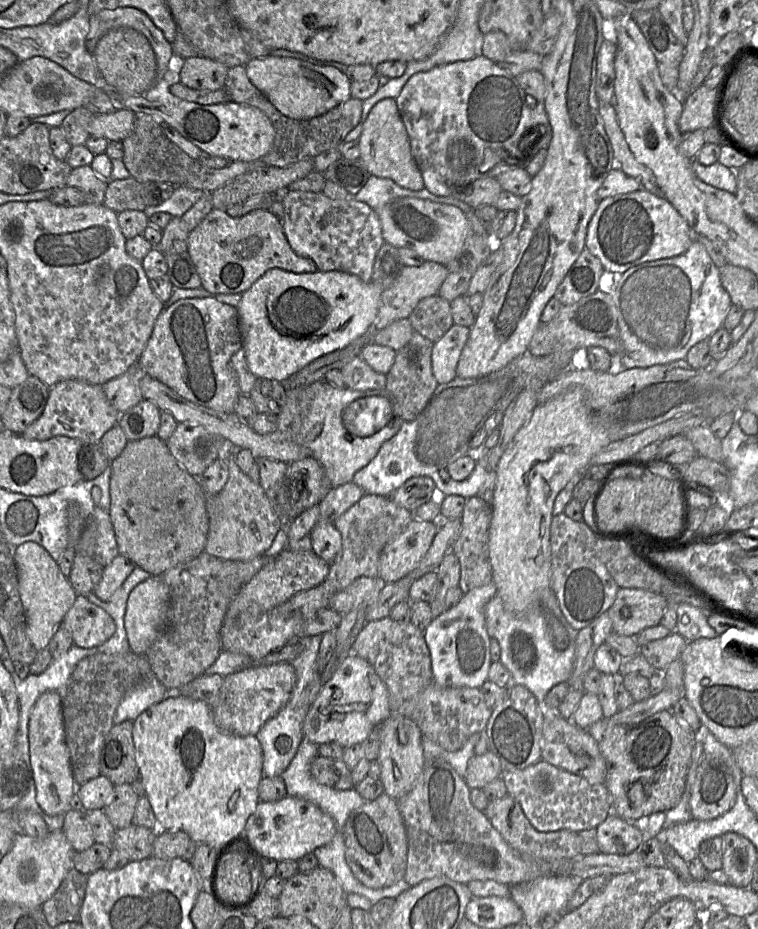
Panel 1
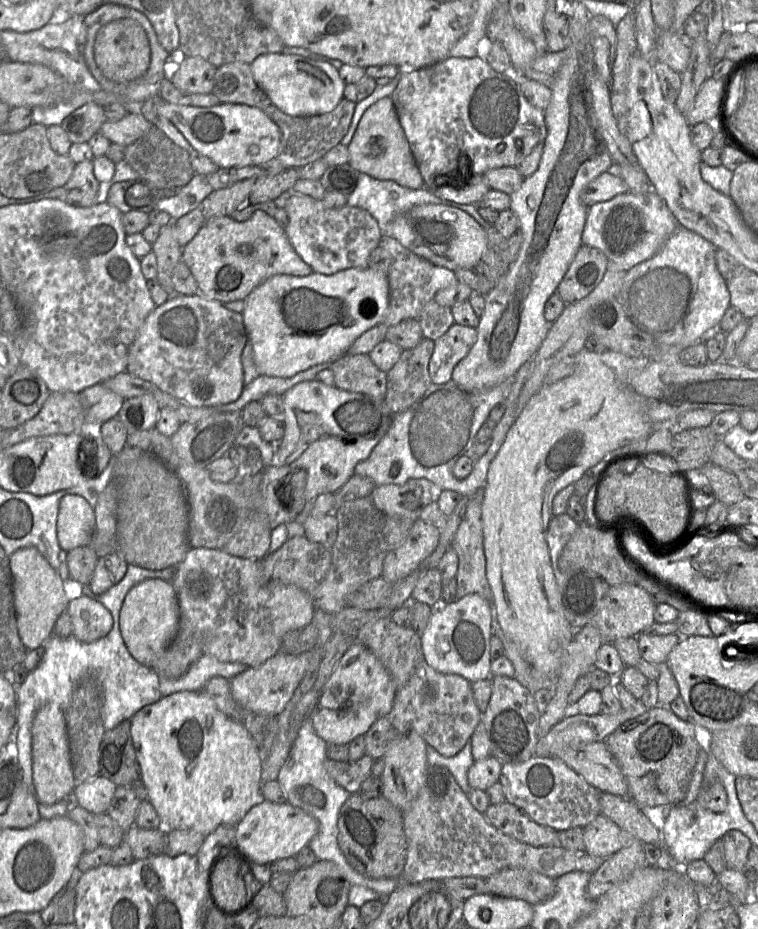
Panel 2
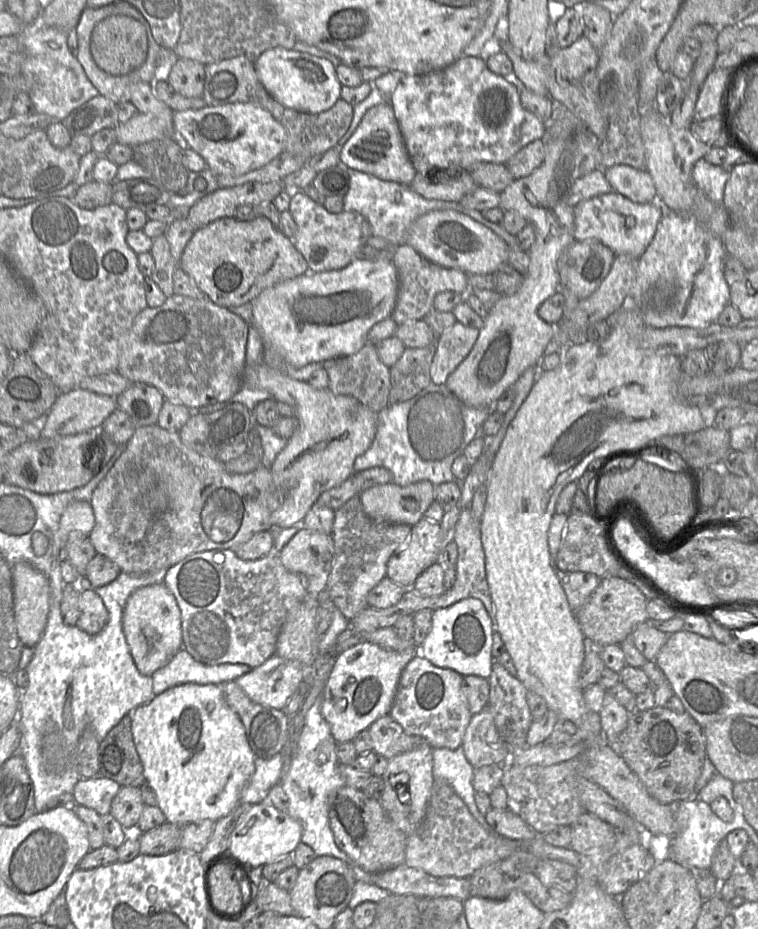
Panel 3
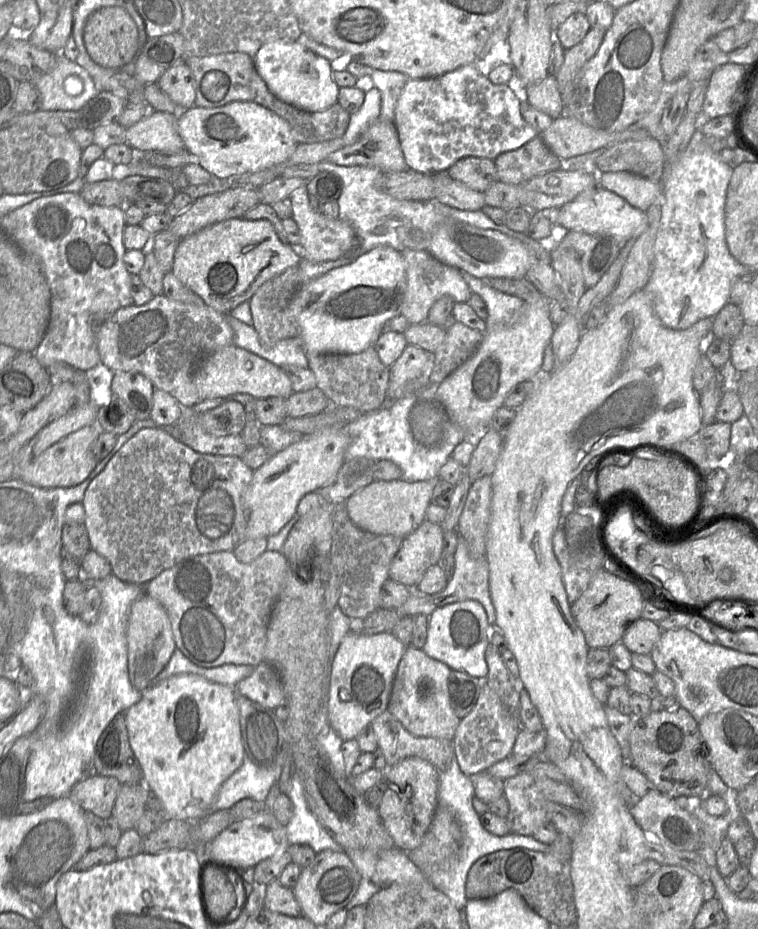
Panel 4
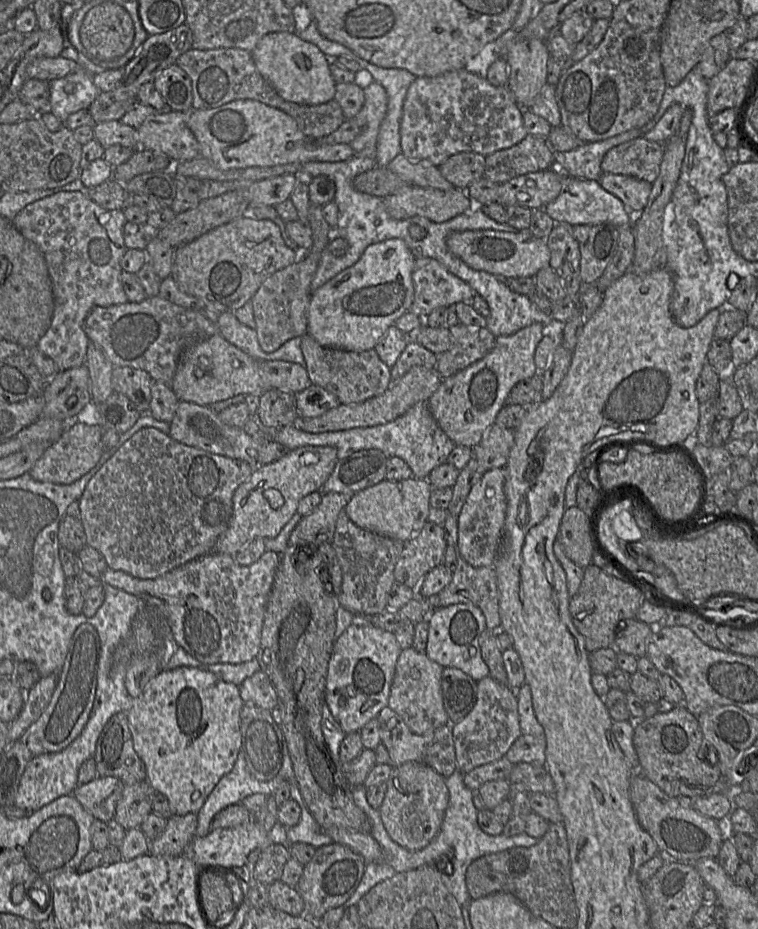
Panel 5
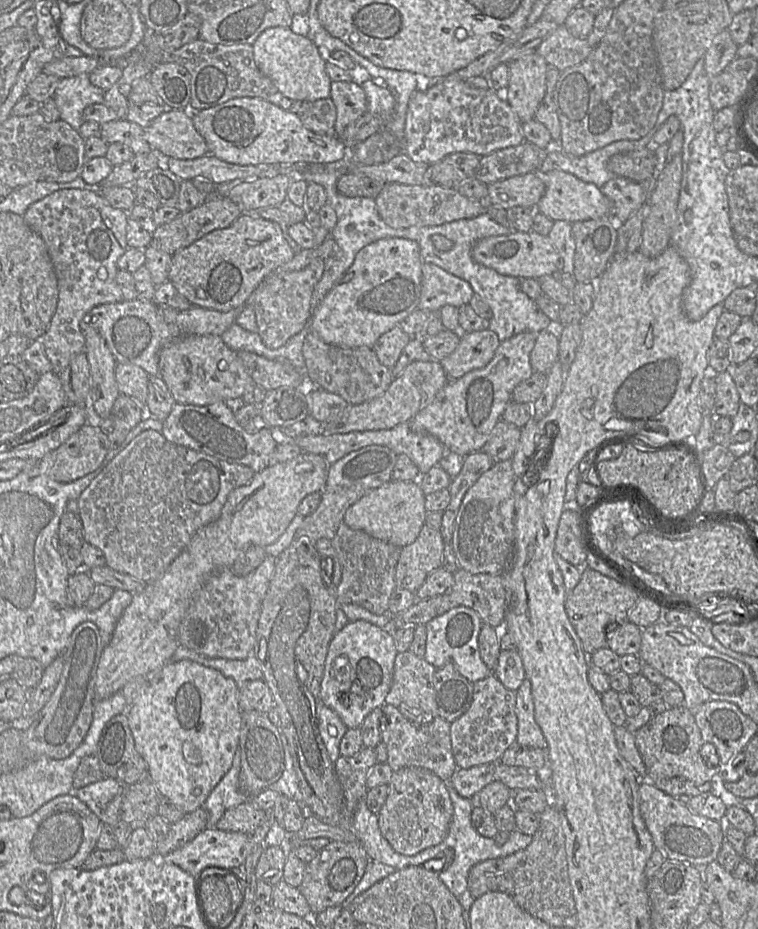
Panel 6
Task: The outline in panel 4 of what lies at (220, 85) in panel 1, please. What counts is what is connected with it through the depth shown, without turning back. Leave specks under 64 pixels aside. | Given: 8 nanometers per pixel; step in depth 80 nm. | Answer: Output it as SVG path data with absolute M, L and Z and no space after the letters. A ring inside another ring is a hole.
M185 60L167 69L157 81L160 88L182 110L194 106L196 90L195 79Z

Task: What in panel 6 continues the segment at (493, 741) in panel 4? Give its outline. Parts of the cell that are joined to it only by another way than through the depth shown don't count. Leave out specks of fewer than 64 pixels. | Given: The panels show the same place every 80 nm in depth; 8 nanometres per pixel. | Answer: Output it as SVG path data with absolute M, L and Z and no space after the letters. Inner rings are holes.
M493 673L473 683L469 709L450 725L452 752L458 768L500 762L504 752L517 739L515 704L516 692L507 689Z

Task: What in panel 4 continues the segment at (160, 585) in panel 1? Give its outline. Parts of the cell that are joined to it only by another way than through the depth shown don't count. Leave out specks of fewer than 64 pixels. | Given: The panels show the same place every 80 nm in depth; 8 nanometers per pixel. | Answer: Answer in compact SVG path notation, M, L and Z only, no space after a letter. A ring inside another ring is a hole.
M143 594L131 606L127 626L128 672L134 688L147 691L177 649L169 616L155 599Z

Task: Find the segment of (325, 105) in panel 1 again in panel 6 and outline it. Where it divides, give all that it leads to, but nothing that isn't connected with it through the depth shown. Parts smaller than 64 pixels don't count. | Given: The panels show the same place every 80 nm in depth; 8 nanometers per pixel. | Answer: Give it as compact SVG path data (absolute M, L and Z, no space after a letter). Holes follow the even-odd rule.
M289 27L264 30L253 43L257 68L287 98L315 101L330 97L332 80L325 70L326 55L307 36L294 33Z

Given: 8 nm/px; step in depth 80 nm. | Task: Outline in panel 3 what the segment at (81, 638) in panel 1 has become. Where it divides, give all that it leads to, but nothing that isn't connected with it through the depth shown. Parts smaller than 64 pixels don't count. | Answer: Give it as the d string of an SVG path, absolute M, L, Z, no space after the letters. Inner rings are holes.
M86 590L80 593L79 603L81 615L76 626L90 635L100 633L109 619L108 611L102 599L95 591Z

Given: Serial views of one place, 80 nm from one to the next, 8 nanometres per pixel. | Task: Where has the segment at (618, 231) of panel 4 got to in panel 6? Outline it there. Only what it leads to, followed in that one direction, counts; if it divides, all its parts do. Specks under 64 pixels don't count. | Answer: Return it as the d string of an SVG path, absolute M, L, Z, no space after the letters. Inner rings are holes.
M545 165L535 172L545 184L544 195L536 205L535 211L553 221L563 220L570 223L611 217L612 204L595 184L584 182L574 175L550 165Z

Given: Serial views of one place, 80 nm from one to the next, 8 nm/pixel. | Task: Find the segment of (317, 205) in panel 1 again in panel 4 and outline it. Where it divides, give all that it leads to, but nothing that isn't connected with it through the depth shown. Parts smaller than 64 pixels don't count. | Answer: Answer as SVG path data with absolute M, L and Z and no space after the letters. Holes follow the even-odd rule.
M306 185L298 187L289 196L293 208L292 218L297 223L301 234L298 250L302 258L311 261L324 262L336 260L342 257L350 245L354 243L354 239L356 239L355 230L345 220L341 220L340 218L332 219L323 213L314 211L310 206L309 196Z

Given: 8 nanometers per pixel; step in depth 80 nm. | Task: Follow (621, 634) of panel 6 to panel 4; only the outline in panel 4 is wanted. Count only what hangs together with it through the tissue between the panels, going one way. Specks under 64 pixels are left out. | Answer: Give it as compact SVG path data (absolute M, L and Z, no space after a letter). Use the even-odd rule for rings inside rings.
M639 618L627 627L621 639L621 643L631 653L650 655L661 633L662 630L658 623Z

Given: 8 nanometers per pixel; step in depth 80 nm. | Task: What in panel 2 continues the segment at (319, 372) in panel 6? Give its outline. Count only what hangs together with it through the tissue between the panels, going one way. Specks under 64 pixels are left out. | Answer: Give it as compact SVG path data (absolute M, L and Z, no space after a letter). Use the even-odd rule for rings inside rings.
M368 354L340 357L329 365L338 389L361 393L375 400L384 400L387 392L387 373L372 362Z

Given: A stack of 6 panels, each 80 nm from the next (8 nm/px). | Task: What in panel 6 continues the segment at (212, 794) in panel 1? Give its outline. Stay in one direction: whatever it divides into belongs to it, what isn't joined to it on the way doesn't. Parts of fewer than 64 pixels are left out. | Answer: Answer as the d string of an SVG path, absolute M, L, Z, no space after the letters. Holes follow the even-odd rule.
M181 660L178 662L169 662L158 672L148 678L148 682L135 702L128 708L126 714L128 725L134 738L135 749L148 765L148 779L153 783L161 797L169 799L184 814L195 811L203 807L204 803L220 782L223 776L228 772L232 765L235 752L239 746L240 729L242 721L242 712L239 707L240 688L232 678L224 676L221 672L202 666L191 660Z

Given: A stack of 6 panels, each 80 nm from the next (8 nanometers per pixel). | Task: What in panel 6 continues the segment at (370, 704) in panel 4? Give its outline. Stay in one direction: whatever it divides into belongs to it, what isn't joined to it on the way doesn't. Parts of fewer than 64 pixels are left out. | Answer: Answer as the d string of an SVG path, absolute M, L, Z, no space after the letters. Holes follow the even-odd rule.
M367 621L348 622L330 642L321 683L321 702L338 714L348 729L357 729L365 717L385 704L398 654L393 632Z

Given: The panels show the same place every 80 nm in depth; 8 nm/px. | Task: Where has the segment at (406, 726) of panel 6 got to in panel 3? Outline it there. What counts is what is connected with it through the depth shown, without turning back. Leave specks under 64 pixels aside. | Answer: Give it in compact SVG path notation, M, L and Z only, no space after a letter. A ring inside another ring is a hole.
M390 714L378 718L368 730L372 751L387 759L428 744L422 737L407 734Z

